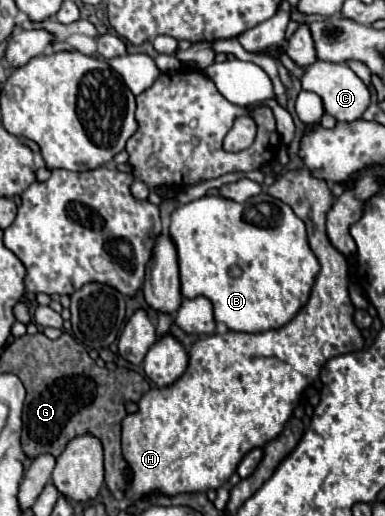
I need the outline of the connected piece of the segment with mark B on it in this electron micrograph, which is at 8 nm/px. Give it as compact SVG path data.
M269 194L243 204L221 196L197 198L171 214L169 234L179 254L181 294L185 298L209 298L215 308L215 320L223 322L229 330L267 332L285 326L307 304L315 276L319 274L319 262L309 248L303 220L285 202Z

